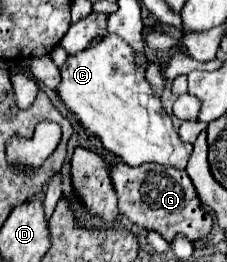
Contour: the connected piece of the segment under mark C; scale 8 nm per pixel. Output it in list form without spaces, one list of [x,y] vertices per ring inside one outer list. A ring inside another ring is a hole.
[[[106,34],[98,44],[68,56],[68,60],[58,66],[60,84],[56,86],[56,94],[84,128],[86,136],[98,136],[102,146],[120,156],[124,164],[140,166],[158,162],[184,170],[192,154],[192,144],[182,142],[176,134],[170,116],[146,80],[146,66],[148,60],[136,62],[136,52],[126,40],[116,34]]]

